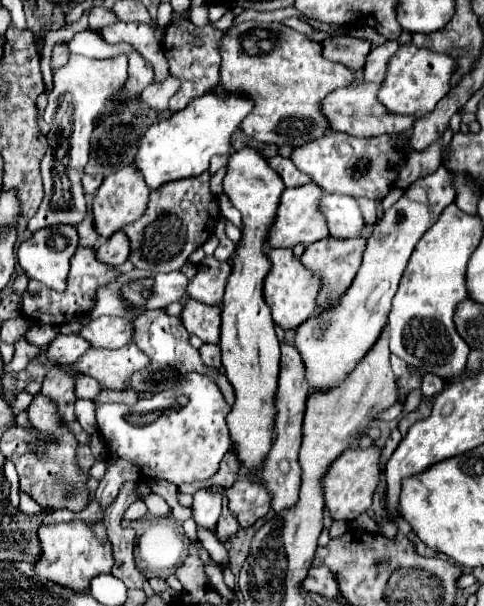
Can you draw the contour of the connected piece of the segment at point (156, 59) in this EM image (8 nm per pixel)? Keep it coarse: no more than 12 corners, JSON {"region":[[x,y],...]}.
{"region":[[147,23],[103,27],[107,43],[129,43],[167,77],[167,59]]}

